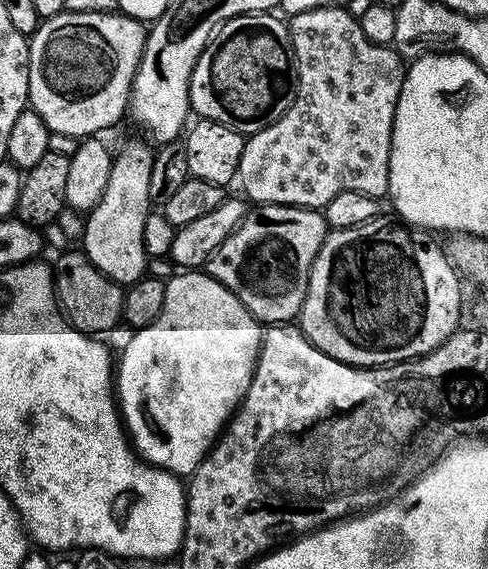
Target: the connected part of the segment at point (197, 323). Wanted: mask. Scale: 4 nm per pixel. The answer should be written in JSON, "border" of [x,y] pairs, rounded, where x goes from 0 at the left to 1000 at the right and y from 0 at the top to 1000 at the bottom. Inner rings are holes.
{"border":[[[373,475],[350,492],[338,494],[340,515],[336,538],[328,552],[301,576],[285,576],[273,585],[275,592],[258,605],[250,627],[238,633],[238,708],[254,747],[254,757],[285,801],[318,822],[332,822],[338,830],[355,830],[367,840],[387,838],[414,815],[414,807],[439,786],[449,766],[455,764],[469,736],[488,722],[488,712],[504,698],[508,678],[520,663],[520,645],[529,634],[529,617],[537,613],[539,571],[520,561],[510,545],[488,527],[477,513],[447,492],[436,492],[428,482],[414,475]],[[307,738],[332,757],[332,773],[307,773]]]}

